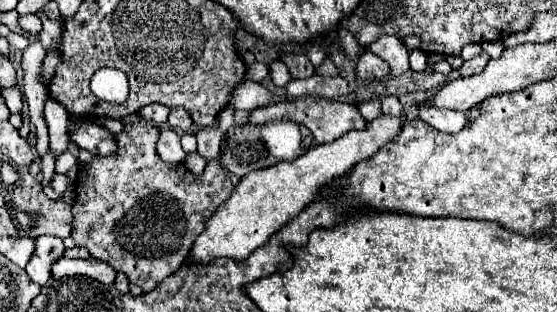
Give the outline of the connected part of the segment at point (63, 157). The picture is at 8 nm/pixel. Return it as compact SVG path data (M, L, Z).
M64 150L64 152L60 152L58 154L58 158L56 158L56 172L60 172L60 174L66 174L74 164L78 164L78 160L76 160L76 156L72 154L72 152L68 152L68 150Z

